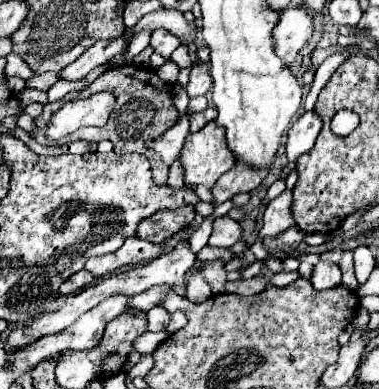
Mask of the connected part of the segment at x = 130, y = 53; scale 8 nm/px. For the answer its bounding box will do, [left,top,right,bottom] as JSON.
[125,30,150,63]

